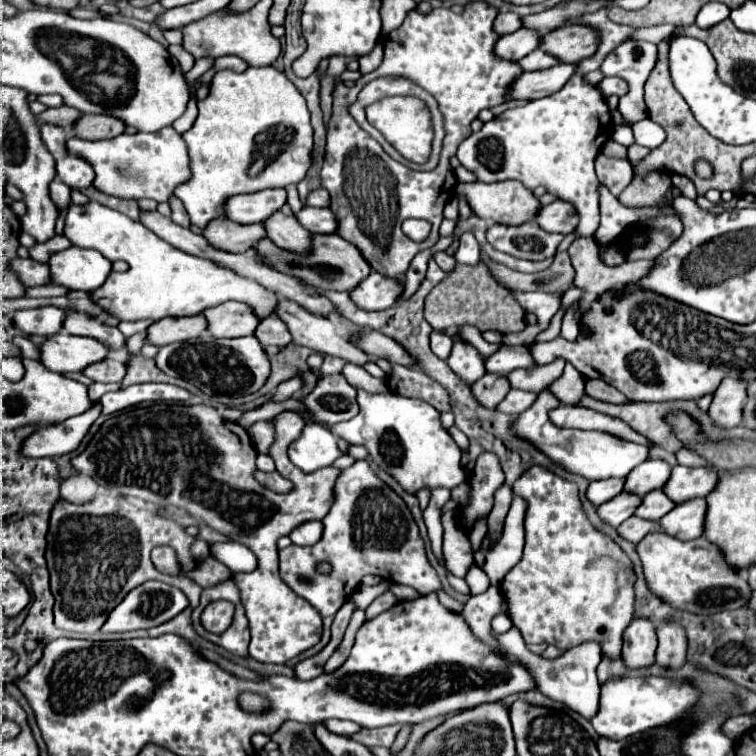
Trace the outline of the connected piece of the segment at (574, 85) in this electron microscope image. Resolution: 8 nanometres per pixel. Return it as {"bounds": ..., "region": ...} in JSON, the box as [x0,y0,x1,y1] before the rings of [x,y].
{"bounds":[456,76,614,236],"region":[[[572,76],[562,90],[544,96],[540,100],[532,100],[524,106],[510,108],[504,114],[496,116],[494,120],[486,122],[480,132],[472,134],[460,144],[456,158],[464,168],[474,172],[480,182],[520,180],[524,186],[530,186],[530,190],[534,190],[536,186],[546,186],[548,192],[576,206],[580,216],[580,224],[576,230],[584,236],[592,236],[600,224],[600,210],[598,210],[600,180],[596,178],[594,172],[594,158],[604,146],[604,142],[610,140],[612,128],[614,124],[612,124],[610,108],[604,102],[602,92],[596,86],[588,84],[584,76]]]}

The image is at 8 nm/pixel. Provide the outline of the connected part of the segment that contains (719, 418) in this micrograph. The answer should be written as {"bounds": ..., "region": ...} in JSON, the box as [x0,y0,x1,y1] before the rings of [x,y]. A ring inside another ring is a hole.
{"bounds":[710,378,748,428],"region":[[[736,378],[722,380],[722,384],[718,386],[718,390],[714,394],[712,406],[710,406],[710,416],[718,426],[732,428],[742,422],[746,386],[748,386],[748,382],[738,382]]]}

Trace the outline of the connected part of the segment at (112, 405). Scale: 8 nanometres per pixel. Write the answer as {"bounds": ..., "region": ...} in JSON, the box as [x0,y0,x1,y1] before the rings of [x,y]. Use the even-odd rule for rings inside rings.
{"bounds":[102,384,190,414],"region":[[[138,384],[102,396],[102,414],[112,414],[146,400],[188,400],[190,392],[174,384]]]}

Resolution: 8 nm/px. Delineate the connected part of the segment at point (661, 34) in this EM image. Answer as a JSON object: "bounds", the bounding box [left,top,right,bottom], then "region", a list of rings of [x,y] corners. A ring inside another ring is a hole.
{"bounds":[630,24,674,44],"region":[[[662,24],[662,26],[652,26],[652,28],[638,28],[630,38],[640,38],[640,40],[650,40],[654,44],[670,38],[674,34],[674,26],[670,24]]]}

